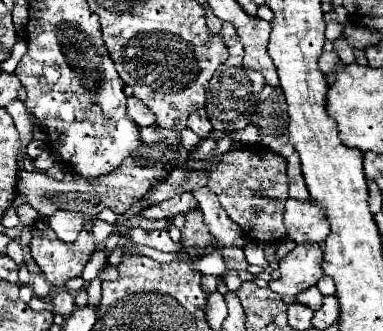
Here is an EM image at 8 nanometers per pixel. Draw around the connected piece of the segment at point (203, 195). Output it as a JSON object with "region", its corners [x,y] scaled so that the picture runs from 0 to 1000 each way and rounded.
{"region":[[[525,565],[525,571],[499,577],[499,589],[514,601],[520,631],[530,637],[530,668],[546,686],[546,698],[561,710],[572,740],[587,740],[587,746],[598,746],[598,740],[634,746],[640,740],[645,722],[640,722],[634,698],[624,698],[624,680],[608,674],[598,662],[598,650],[582,637],[561,583],[551,583],[540,565]]]}

